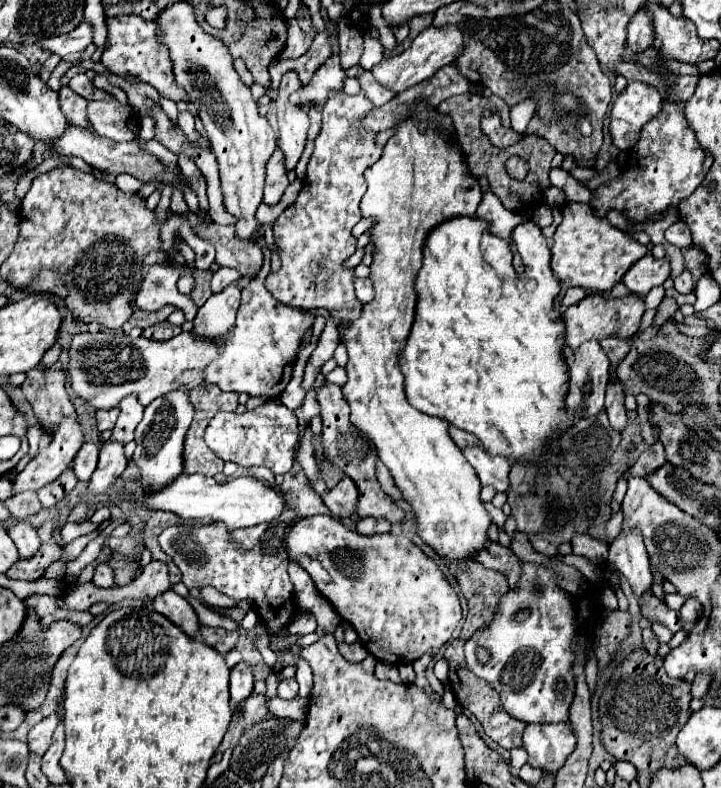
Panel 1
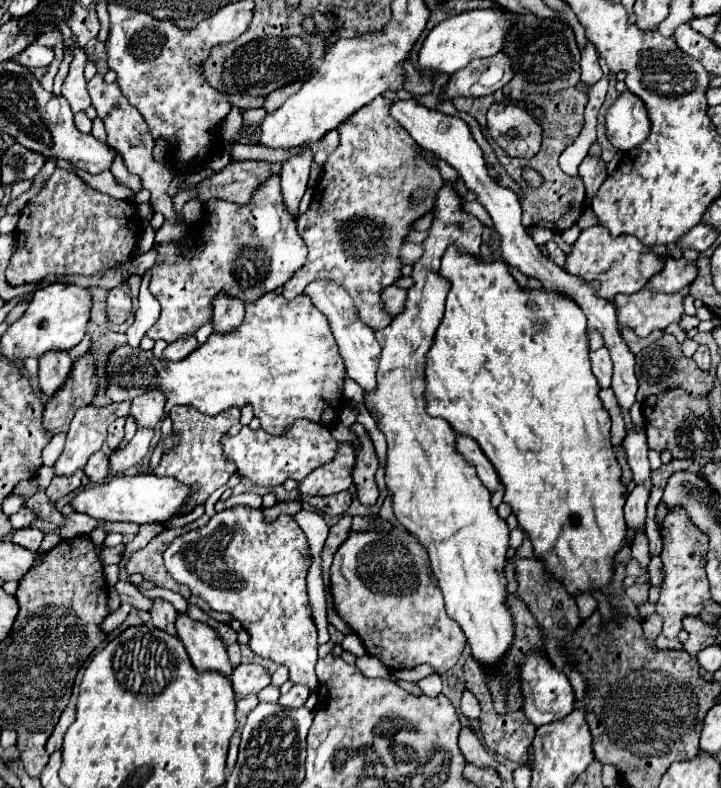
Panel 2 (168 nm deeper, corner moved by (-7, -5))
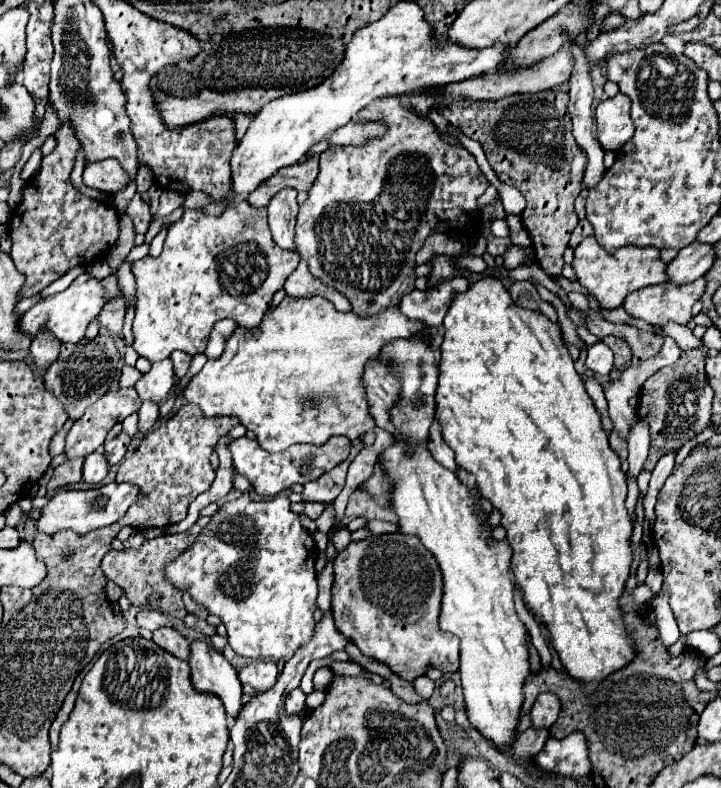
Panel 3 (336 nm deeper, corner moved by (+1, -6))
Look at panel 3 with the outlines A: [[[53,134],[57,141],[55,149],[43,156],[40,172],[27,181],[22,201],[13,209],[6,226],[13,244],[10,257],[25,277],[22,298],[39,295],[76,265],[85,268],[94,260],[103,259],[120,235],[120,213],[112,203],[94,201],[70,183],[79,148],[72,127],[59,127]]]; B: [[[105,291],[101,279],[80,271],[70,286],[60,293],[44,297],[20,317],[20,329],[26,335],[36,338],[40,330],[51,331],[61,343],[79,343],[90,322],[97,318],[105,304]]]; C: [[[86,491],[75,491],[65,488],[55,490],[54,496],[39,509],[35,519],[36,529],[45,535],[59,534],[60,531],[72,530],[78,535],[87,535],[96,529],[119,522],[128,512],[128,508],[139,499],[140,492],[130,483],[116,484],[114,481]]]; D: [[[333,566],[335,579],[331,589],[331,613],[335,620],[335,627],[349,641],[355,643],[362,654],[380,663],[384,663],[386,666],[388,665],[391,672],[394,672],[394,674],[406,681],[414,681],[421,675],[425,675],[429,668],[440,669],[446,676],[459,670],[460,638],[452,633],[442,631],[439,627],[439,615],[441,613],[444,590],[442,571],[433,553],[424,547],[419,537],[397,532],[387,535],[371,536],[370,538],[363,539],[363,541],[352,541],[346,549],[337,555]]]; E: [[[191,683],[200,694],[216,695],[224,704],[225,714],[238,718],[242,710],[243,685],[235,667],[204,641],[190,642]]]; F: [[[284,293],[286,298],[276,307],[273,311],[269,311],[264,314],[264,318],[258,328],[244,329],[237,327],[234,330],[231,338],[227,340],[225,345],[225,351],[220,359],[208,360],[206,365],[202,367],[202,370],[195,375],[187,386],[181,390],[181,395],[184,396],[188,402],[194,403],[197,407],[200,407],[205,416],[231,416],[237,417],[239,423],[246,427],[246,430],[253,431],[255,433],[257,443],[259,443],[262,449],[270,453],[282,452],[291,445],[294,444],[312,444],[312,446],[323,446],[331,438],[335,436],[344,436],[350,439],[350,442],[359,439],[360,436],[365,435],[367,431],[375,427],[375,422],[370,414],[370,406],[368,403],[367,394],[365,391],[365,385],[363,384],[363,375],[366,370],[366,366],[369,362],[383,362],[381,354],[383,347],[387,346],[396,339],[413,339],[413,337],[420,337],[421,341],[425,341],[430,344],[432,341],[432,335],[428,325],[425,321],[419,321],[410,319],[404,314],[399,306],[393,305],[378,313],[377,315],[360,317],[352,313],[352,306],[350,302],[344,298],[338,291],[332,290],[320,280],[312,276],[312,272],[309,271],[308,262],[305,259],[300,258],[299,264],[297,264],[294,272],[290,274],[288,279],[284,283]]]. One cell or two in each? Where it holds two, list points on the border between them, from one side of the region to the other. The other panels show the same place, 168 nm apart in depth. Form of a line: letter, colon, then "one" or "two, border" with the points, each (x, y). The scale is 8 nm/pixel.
A: one
B: one
C: one
D: one
E: one
F: two, border (286, 297), (299, 298), (318, 295), (326, 298), (340, 311), (351, 310)

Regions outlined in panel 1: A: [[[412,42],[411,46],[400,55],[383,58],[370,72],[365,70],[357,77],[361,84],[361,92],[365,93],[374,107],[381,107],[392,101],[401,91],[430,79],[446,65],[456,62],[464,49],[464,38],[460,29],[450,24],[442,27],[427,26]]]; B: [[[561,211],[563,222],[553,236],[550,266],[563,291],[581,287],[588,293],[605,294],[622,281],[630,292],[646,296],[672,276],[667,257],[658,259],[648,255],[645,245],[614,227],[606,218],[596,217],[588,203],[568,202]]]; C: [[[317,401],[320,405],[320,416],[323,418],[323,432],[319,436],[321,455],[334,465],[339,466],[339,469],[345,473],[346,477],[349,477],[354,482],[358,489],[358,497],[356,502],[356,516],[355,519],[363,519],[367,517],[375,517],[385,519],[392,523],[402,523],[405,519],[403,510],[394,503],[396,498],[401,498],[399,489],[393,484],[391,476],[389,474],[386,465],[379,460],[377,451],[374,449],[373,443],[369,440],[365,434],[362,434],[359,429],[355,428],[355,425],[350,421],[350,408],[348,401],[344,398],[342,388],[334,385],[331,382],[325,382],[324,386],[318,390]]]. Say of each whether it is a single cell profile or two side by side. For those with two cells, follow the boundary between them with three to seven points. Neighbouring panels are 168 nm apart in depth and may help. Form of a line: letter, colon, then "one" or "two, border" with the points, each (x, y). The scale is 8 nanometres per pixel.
A: two, border (370, 71), (379, 83), (389, 88), (395, 94)
B: two, border (646, 254), (639, 258), (624, 273), (622, 280)
C: two, border (378, 459), (375, 464), (376, 479), (380, 488), (393, 500)

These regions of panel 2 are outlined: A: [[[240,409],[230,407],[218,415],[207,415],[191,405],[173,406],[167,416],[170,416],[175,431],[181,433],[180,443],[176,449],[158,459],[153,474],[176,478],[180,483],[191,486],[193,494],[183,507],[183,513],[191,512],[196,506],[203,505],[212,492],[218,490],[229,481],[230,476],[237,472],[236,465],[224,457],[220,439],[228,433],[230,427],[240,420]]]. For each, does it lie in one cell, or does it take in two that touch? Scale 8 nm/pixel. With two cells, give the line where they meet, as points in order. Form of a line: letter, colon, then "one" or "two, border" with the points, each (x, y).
A: one

